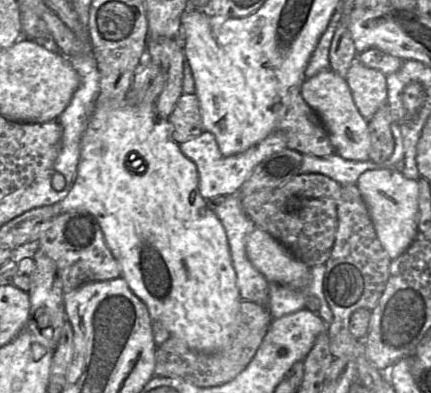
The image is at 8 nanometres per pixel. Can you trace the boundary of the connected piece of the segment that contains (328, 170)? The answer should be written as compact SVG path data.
M336 153L325 157L305 154L299 174L322 174L341 185L356 185L362 173L380 169L380 164L371 161L351 161Z

